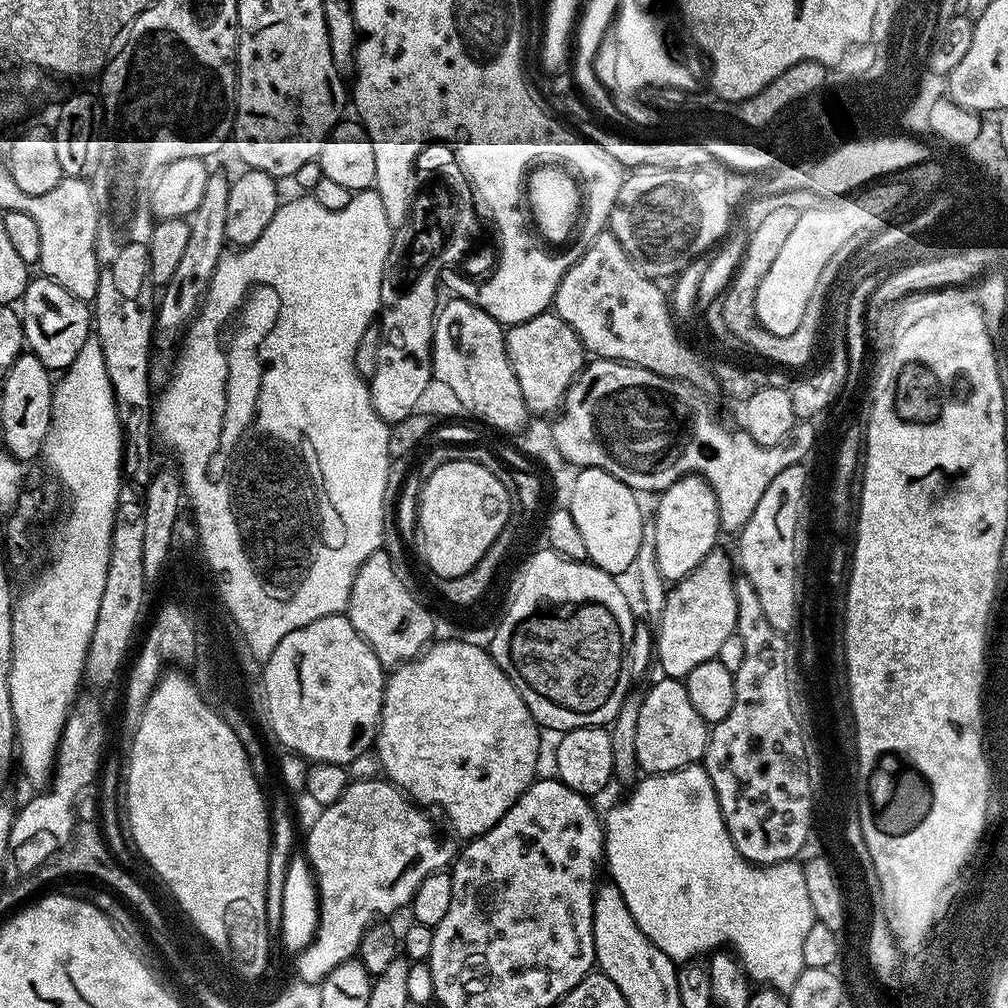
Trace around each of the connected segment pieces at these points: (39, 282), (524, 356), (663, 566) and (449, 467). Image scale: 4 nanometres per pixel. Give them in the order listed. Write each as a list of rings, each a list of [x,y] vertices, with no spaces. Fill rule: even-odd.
[[[43,274],[37,277],[37,280],[36,277],[29,279],[22,297],[24,343],[27,351],[33,352],[50,370],[63,370],[71,366],[74,358],[78,358],[78,350],[89,343],[94,316],[89,305],[74,298],[70,290],[58,286],[58,282],[49,280]]]
[[[549,310],[521,324],[511,325],[507,329],[504,345],[529,413],[536,415],[537,412],[540,416],[547,412],[555,413],[563,405],[568,387],[586,363],[586,349],[578,334],[574,334],[571,326],[555,311]]]
[[[683,476],[678,482],[674,482],[674,486],[670,486],[666,491],[659,493],[658,499],[660,500],[656,504],[656,513],[654,513],[654,519],[656,522],[655,527],[655,541],[657,542],[657,564],[668,582],[675,582],[686,578],[686,574],[690,574],[698,566],[698,562],[702,562],[702,558],[706,558],[706,554],[710,554],[716,547],[716,535],[721,535],[722,529],[720,527],[720,508],[716,505],[716,495],[714,490],[704,481],[701,476]]]
[[[476,460],[446,462],[424,483],[418,509],[418,537],[424,543],[424,560],[441,581],[458,578],[473,568],[498,538],[511,514],[505,486]]]

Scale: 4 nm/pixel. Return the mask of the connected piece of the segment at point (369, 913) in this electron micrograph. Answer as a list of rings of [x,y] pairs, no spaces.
[[[353,779],[338,802],[319,809],[320,817],[308,832],[306,855],[319,892],[319,924],[311,942],[295,957],[296,976],[308,983],[319,984],[334,966],[353,959],[359,953],[362,934],[367,928],[399,908],[407,909],[418,886],[422,886],[430,874],[445,871],[458,855],[457,841],[447,840],[421,805],[401,792],[391,780],[379,779]]]

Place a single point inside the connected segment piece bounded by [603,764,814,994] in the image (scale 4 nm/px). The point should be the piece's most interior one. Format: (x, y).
(666, 846)

